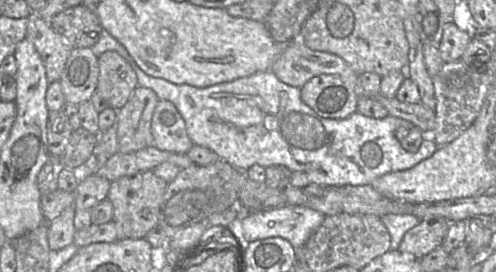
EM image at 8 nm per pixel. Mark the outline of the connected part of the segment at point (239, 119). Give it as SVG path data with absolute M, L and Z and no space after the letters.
M105 30L90 49L96 56L106 51L117 52L136 73L138 86L154 91L159 101L167 100L174 104L194 145L212 150L219 159L242 171L254 164L264 168L282 165L291 171L304 172L310 184L367 185L386 173L415 166L438 149L431 138L423 138L417 152L405 150L395 132L399 127L415 126L392 115L376 119L356 111L345 119L321 117L302 101L300 88L283 83L271 71L198 88L145 74L124 46Z

